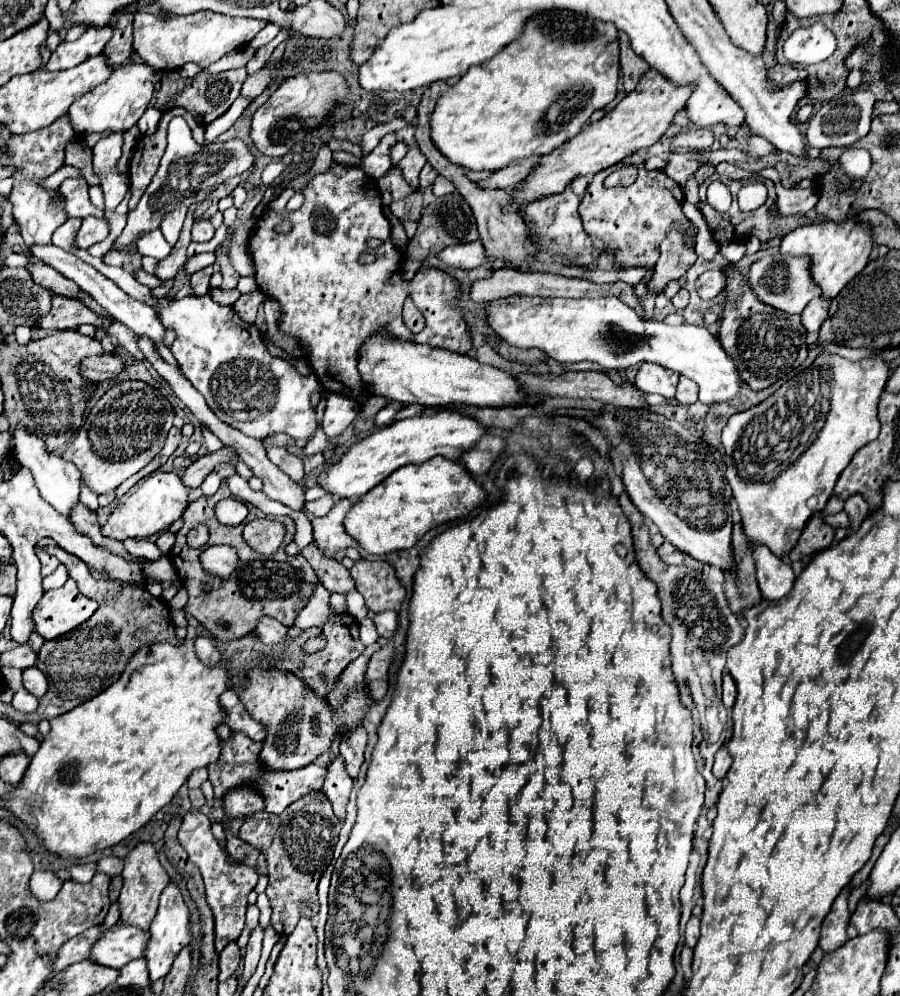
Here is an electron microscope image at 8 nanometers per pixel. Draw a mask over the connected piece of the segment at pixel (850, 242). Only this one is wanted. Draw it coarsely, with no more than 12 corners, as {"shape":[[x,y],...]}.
{"shape":[[860,215],[782,237],[780,253],[810,255],[822,297],[866,267],[872,225]]}

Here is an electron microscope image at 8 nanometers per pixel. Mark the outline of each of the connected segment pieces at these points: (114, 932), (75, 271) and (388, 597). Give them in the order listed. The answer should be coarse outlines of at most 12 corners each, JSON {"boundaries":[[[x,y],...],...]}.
{"boundaries":[[[120,921],[90,959],[112,969],[144,957],[148,931]],[[56,245],[34,257],[72,279],[114,319],[164,345],[152,307],[128,297],[112,279]],[[356,561],[356,589],[374,613],[398,611],[406,587],[388,561]]]}

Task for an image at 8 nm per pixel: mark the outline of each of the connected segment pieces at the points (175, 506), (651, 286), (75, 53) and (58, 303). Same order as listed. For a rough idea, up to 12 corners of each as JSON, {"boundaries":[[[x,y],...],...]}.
{"boundaries":[[[176,471],[142,479],[102,525],[142,539],[184,515],[190,489]],[[672,227],[648,291],[662,293],[696,261],[694,243]],[[112,25],[88,29],[62,41],[44,69],[70,69],[98,55],[112,37]],[[52,299],[42,329],[76,329],[82,323],[108,329],[112,319],[80,299]]]}

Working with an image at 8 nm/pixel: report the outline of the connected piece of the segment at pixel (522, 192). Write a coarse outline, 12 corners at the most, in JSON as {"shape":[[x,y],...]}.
{"shape":[[648,69],[600,121],[542,157],[516,205],[654,145],[690,99]]}

